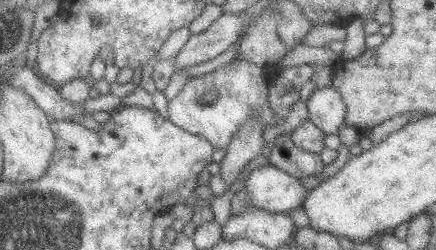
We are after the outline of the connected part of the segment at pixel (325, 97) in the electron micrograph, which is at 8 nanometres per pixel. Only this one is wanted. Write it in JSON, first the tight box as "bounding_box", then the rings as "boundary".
{"bounding_box":[307,85,345,134],"boundary":[[[331,85],[316,89],[307,102],[310,119],[326,134],[335,134],[336,129],[344,123],[345,103]]]}

